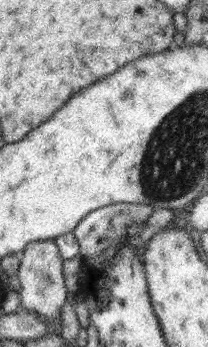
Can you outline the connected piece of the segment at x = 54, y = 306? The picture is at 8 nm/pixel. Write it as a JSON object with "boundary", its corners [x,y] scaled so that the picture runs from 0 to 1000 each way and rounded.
{"boundary":[[[207,692],[135,700],[96,729],[96,764],[82,781],[91,804],[87,850],[96,879],[207,914],[236,937],[284,925],[293,890],[322,862],[322,830],[303,798],[303,744],[260,692]]]}

